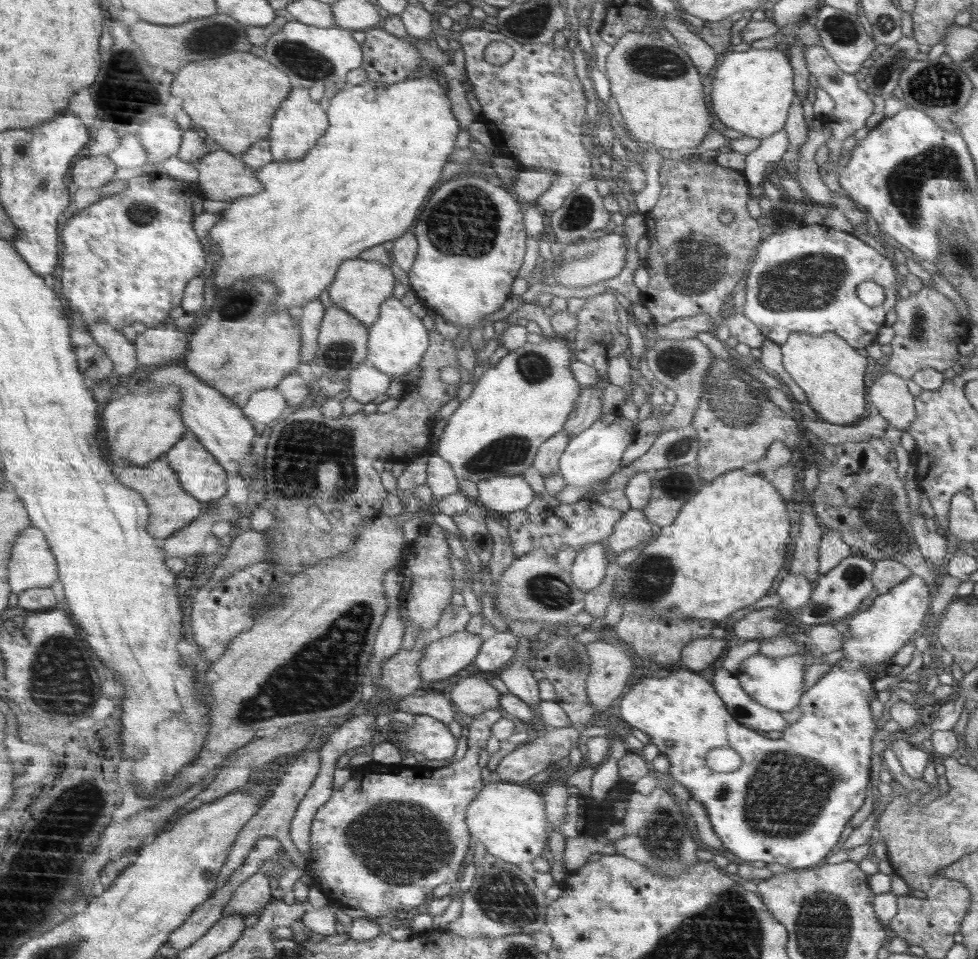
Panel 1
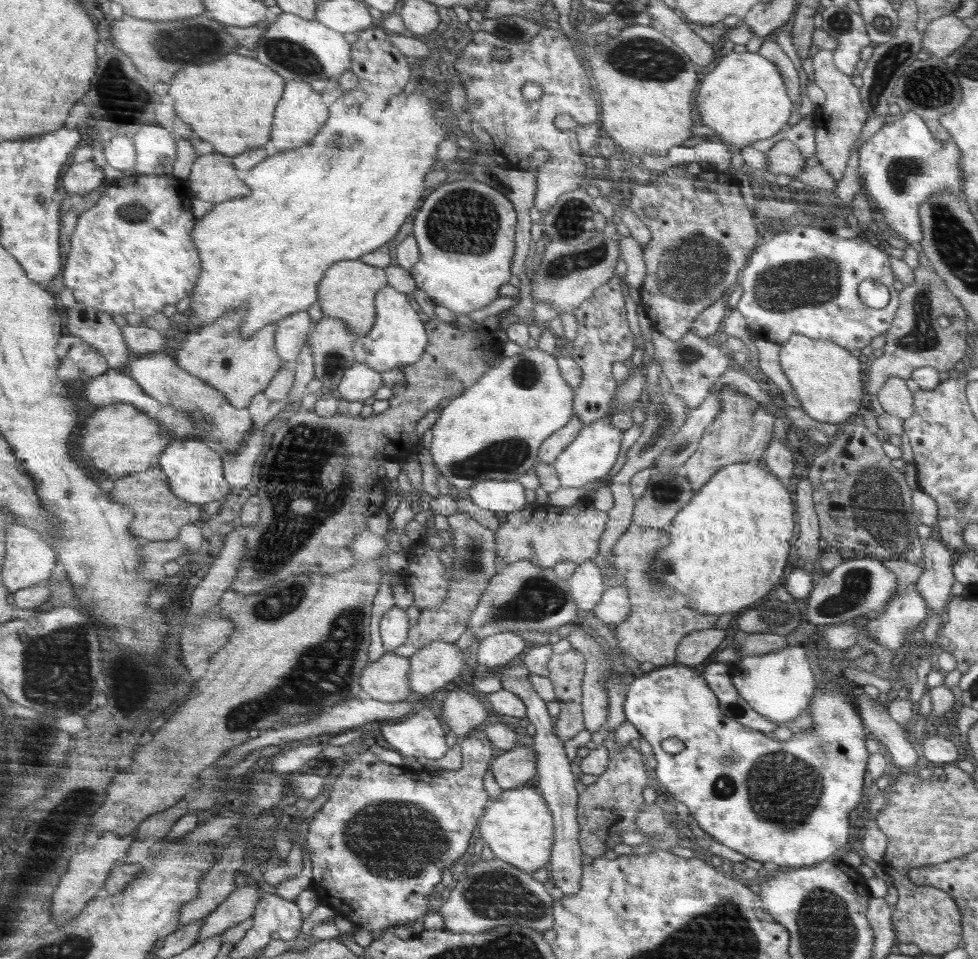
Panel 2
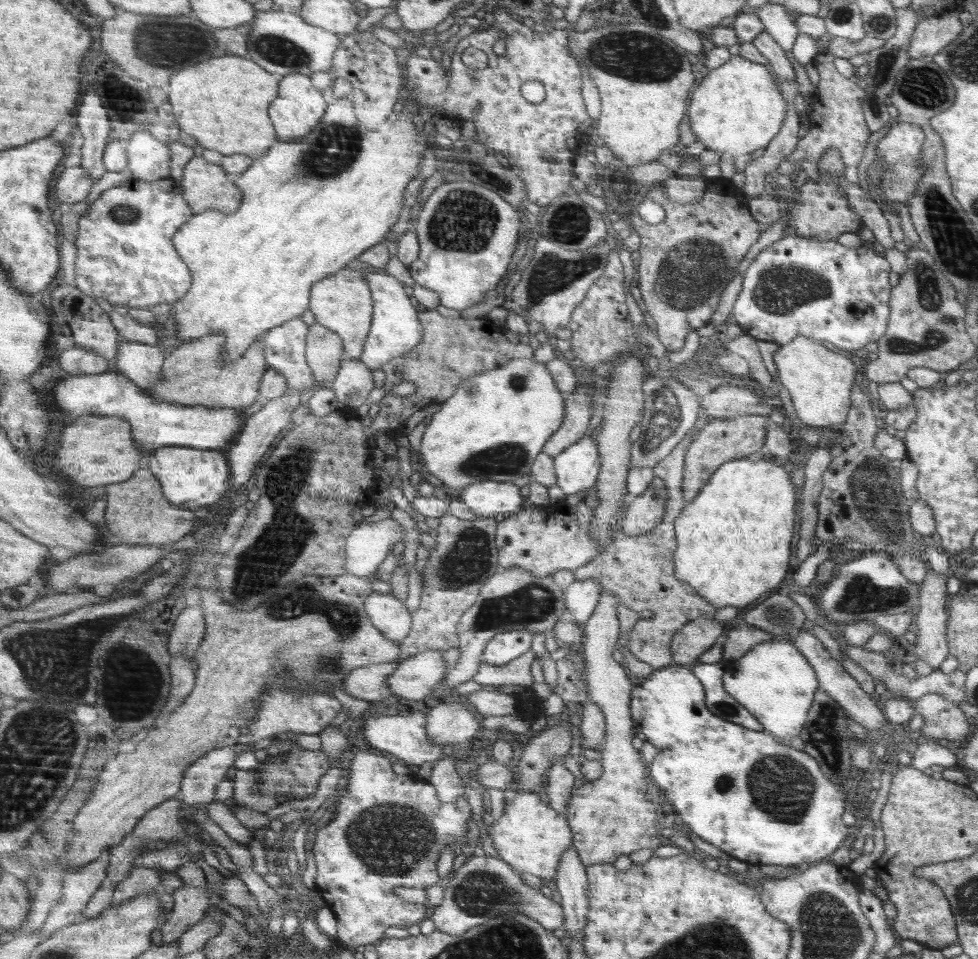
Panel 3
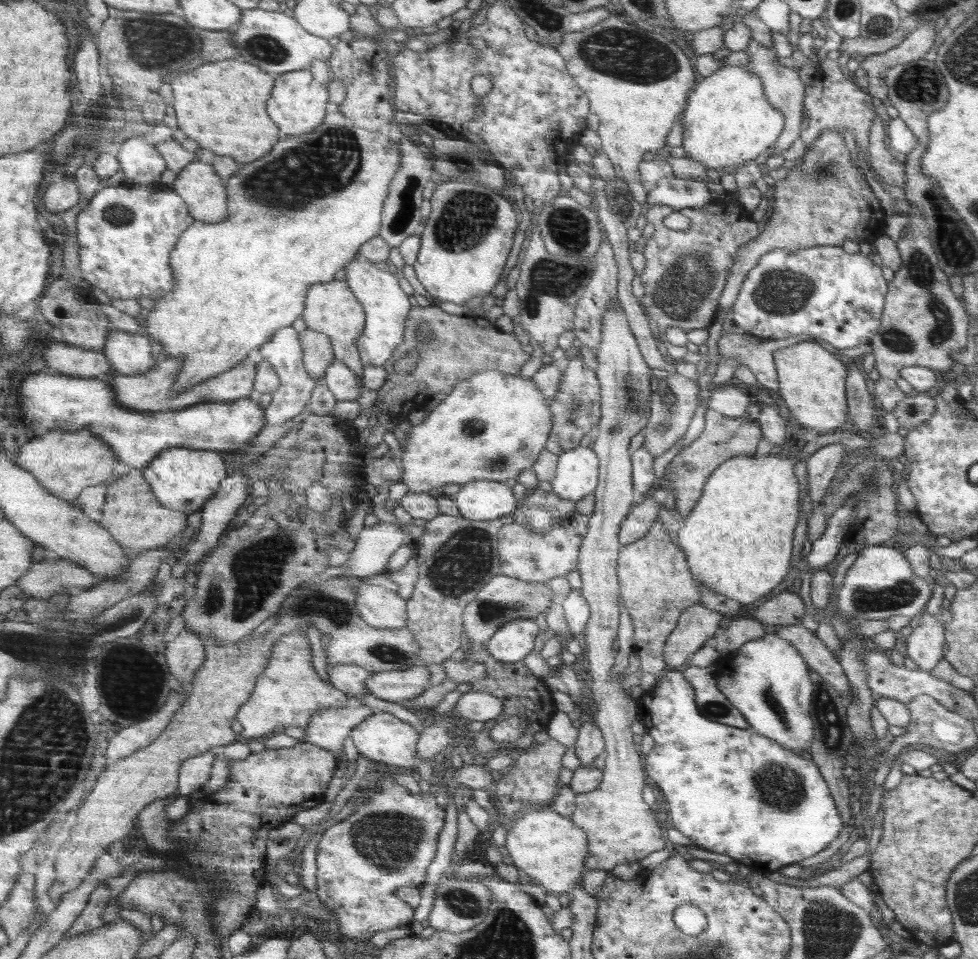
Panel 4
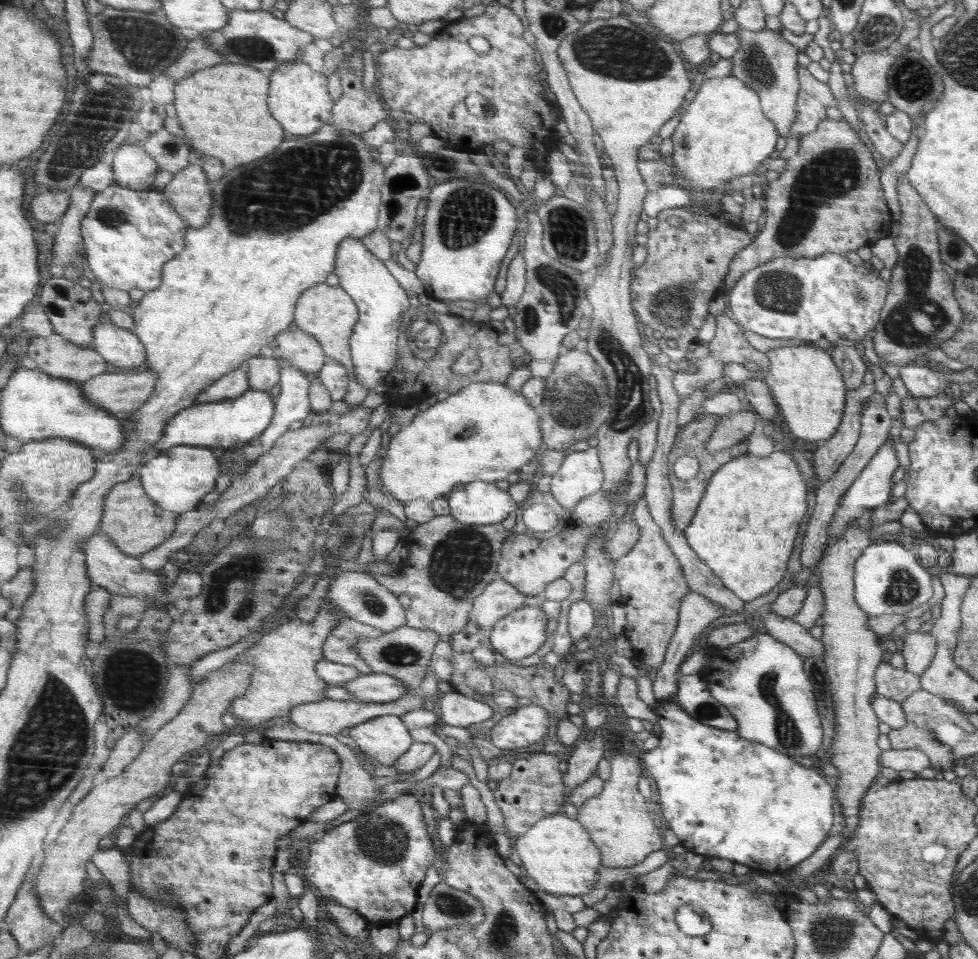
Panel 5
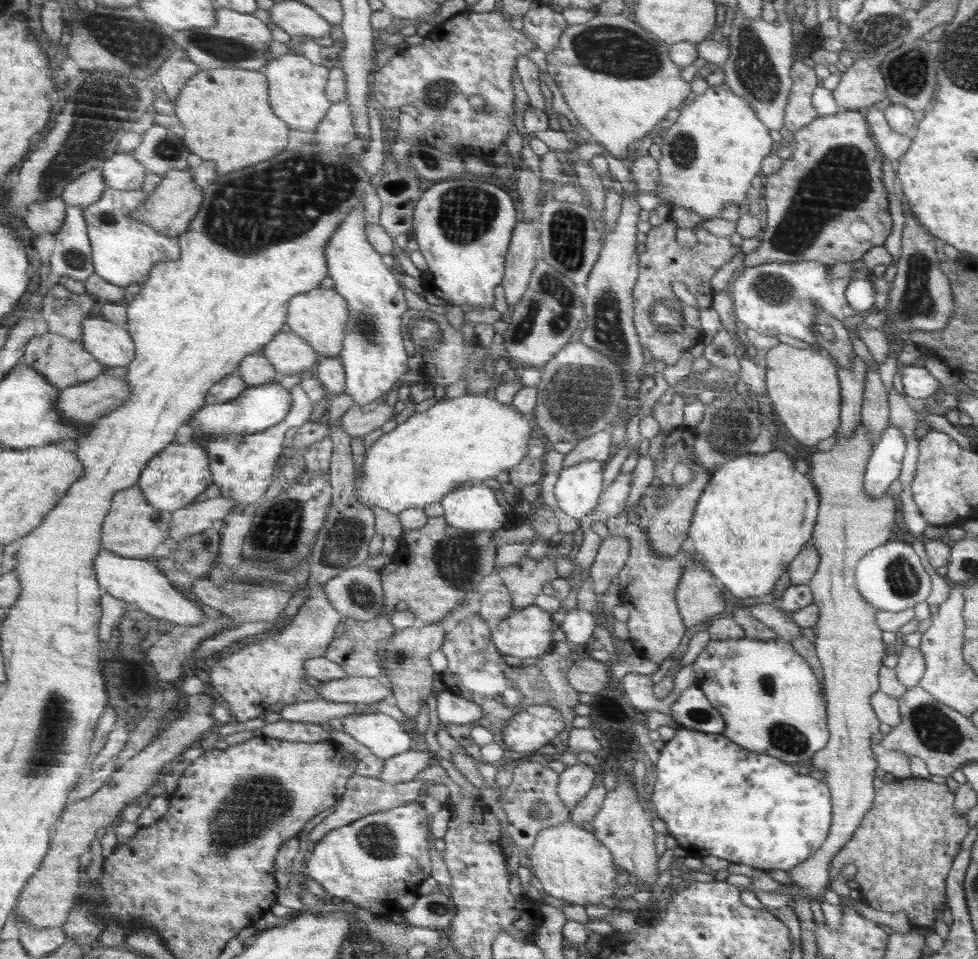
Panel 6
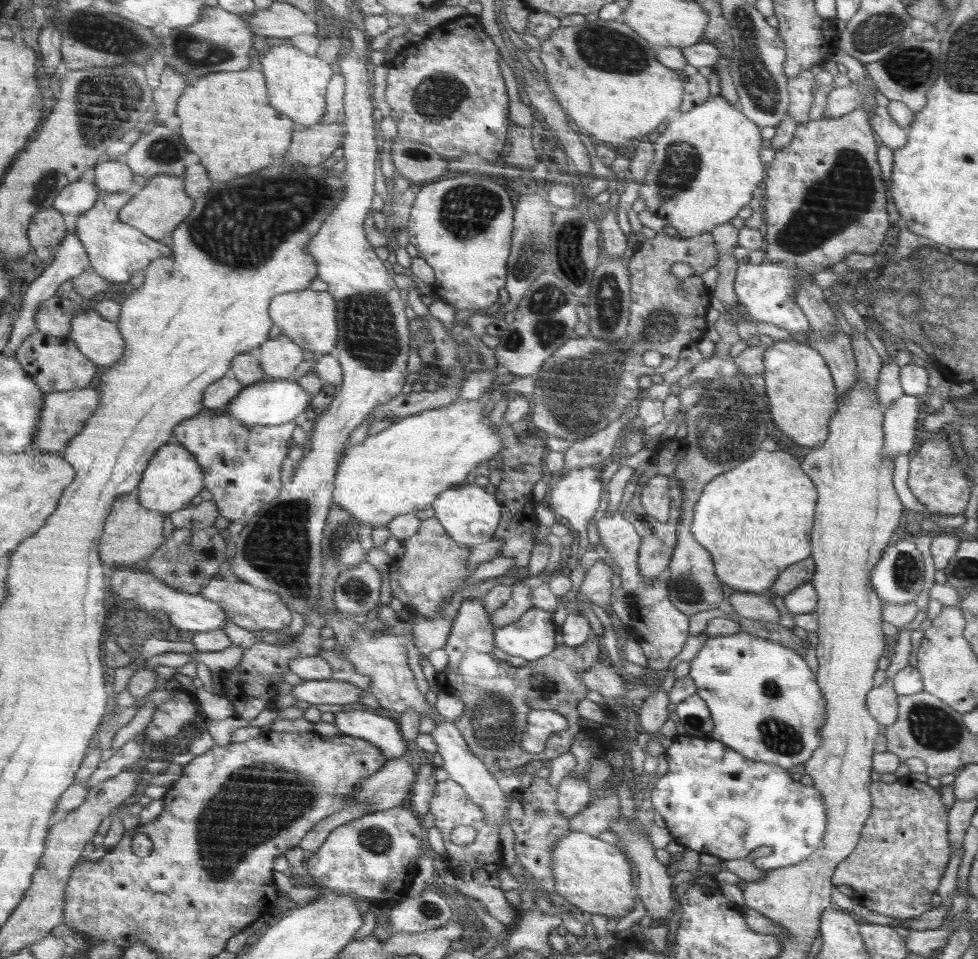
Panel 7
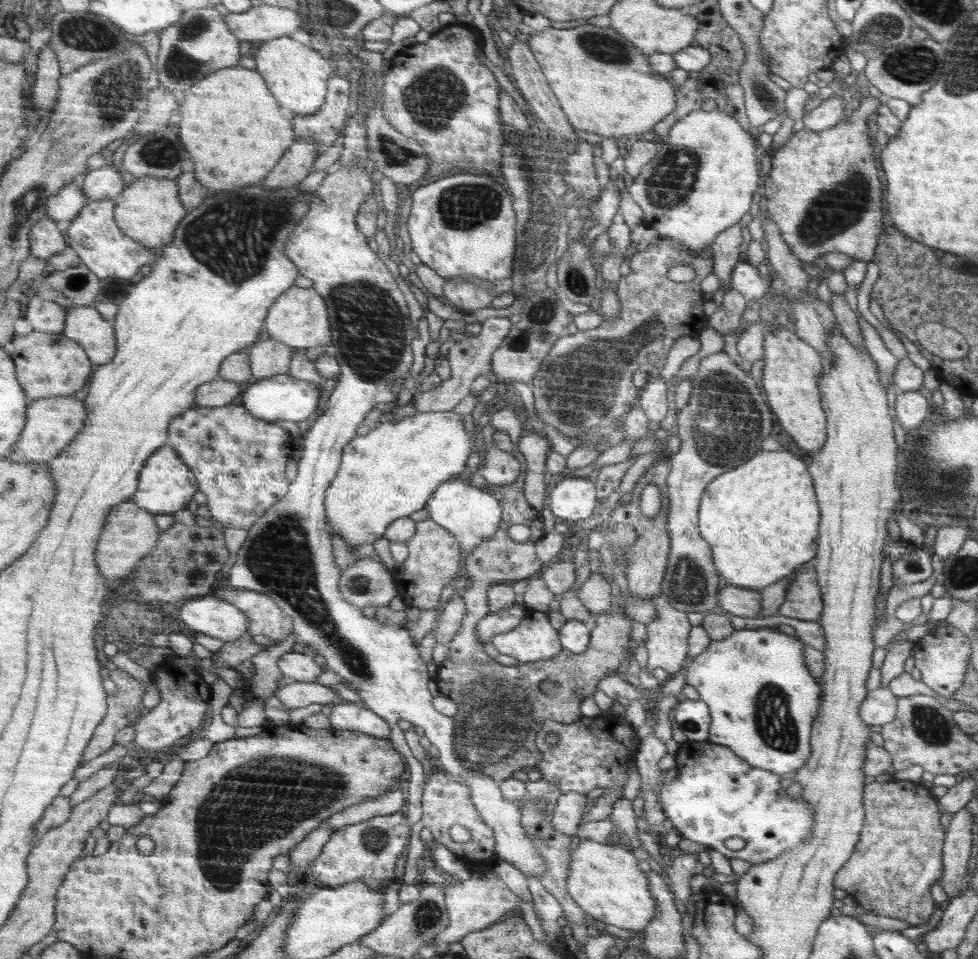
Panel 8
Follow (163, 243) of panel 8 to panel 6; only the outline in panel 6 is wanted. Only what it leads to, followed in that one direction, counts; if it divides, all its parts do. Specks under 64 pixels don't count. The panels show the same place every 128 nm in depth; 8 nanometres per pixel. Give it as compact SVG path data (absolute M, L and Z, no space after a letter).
M191 169L169 172L149 194L149 202L142 203L137 211L133 212L133 216L137 217L137 220L145 221L146 224L152 224L158 232L180 237L184 232L188 232L188 228L192 227L196 220L197 214L205 203L205 191L206 189L197 183Z

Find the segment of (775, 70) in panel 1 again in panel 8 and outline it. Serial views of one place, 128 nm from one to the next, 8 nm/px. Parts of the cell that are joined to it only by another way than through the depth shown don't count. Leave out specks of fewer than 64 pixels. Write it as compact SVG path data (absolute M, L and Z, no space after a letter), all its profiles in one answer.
M720 108L712 111L696 110L681 118L667 132L667 140L660 140L654 158L636 178L627 180L627 190L643 212L643 222L658 232L658 239L676 240L689 252L700 255L703 248L713 245L721 232L733 227L750 210L754 190L758 188L760 172L756 164L754 138L746 134L740 121Z

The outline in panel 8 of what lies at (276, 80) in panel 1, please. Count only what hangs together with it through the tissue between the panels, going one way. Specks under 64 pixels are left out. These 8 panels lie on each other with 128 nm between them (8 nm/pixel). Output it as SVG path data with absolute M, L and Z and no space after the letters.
M243 67L226 68L201 80L194 88L186 92L184 106L184 124L182 124L182 140L192 152L196 162L198 182L209 186L212 191L233 190L234 188L254 184L262 180L282 158L282 154L294 144L292 122L280 114L280 106L270 94L262 75L254 70Z

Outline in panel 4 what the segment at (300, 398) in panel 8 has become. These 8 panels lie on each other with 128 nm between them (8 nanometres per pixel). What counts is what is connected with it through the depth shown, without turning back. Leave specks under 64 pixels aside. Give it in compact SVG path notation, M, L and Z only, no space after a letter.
M42 371L25 378L20 391L20 411L25 422L35 429L36 436L55 430L91 430L104 437L117 452L119 460L129 464L133 469L144 469L162 452L174 447L188 447L207 451L225 451L245 448L260 430L266 425L265 410L256 396L232 403L206 403L175 411L136 411L118 401L118 391L113 388L107 377L74 377L53 371Z

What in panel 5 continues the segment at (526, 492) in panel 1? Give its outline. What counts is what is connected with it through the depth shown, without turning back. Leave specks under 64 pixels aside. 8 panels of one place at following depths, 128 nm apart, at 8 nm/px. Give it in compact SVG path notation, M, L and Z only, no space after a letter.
M474 481L473 483L465 484L462 490L455 489L454 492L449 493L446 499L449 504L450 515L463 523L476 525L502 522L510 512L514 512L516 508L522 506L521 504L516 504L516 502L510 498L508 491L498 490L498 488L494 486L494 483L484 481Z

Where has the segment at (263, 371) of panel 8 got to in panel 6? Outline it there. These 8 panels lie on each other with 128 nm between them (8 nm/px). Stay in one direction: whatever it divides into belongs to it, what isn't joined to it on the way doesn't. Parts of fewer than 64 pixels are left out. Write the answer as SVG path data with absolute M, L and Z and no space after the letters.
M291 331L280 332L268 346L262 349L263 355L280 377L299 374L314 363L318 364L321 359L321 356L302 340L302 337Z

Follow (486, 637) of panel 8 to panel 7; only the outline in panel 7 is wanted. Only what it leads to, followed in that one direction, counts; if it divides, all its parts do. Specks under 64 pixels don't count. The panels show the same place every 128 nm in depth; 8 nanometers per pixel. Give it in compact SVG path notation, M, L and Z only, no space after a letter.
M523 579L512 586L512 598L500 610L490 614L491 624L495 629L514 624L527 610L533 607L531 592L536 581L539 580Z

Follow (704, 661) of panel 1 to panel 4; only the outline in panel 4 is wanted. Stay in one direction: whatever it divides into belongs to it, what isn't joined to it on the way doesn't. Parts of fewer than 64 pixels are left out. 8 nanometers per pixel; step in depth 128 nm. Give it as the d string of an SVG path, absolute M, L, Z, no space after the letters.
M704 605L689 606L665 642L663 652L666 670L677 670L690 654L700 650L702 644L716 634L722 615Z

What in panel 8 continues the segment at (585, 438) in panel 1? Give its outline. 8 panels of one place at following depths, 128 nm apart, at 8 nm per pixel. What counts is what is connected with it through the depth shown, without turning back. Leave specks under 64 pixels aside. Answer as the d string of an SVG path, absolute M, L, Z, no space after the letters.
M566 477L550 492L550 508L557 520L584 520L592 517L594 506L601 504L589 477Z

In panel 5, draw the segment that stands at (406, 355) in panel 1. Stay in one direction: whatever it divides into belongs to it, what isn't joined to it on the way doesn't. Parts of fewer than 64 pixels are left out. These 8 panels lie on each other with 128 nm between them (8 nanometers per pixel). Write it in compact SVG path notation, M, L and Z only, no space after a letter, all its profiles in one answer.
M348 238L340 244L333 273L340 279L340 288L353 298L360 312L354 340L349 344L349 348L354 348L354 364L358 364L353 368L353 376L362 386L372 390L400 360L400 318L404 318L402 312L411 308L408 294L386 270L382 260L364 246L362 239Z

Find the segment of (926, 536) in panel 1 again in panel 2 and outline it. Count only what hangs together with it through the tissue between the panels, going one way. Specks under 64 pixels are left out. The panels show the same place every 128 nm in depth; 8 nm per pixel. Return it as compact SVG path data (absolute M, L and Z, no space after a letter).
M933 538L922 540L925 545L925 563L922 565L923 573L915 582L915 588L922 593L922 597L928 601L933 613L940 613L945 617L946 606L952 598L952 584L956 582L953 573L953 563L956 558L953 551L944 543Z

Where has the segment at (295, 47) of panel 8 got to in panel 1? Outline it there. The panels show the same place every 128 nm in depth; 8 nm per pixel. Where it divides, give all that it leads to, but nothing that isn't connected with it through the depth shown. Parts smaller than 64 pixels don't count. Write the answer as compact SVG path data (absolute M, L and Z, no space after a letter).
M297 88L290 92L278 120L274 120L274 132L270 132L269 149L274 161L300 160L317 146L317 140L324 136L328 128L326 112L308 96L308 88Z

